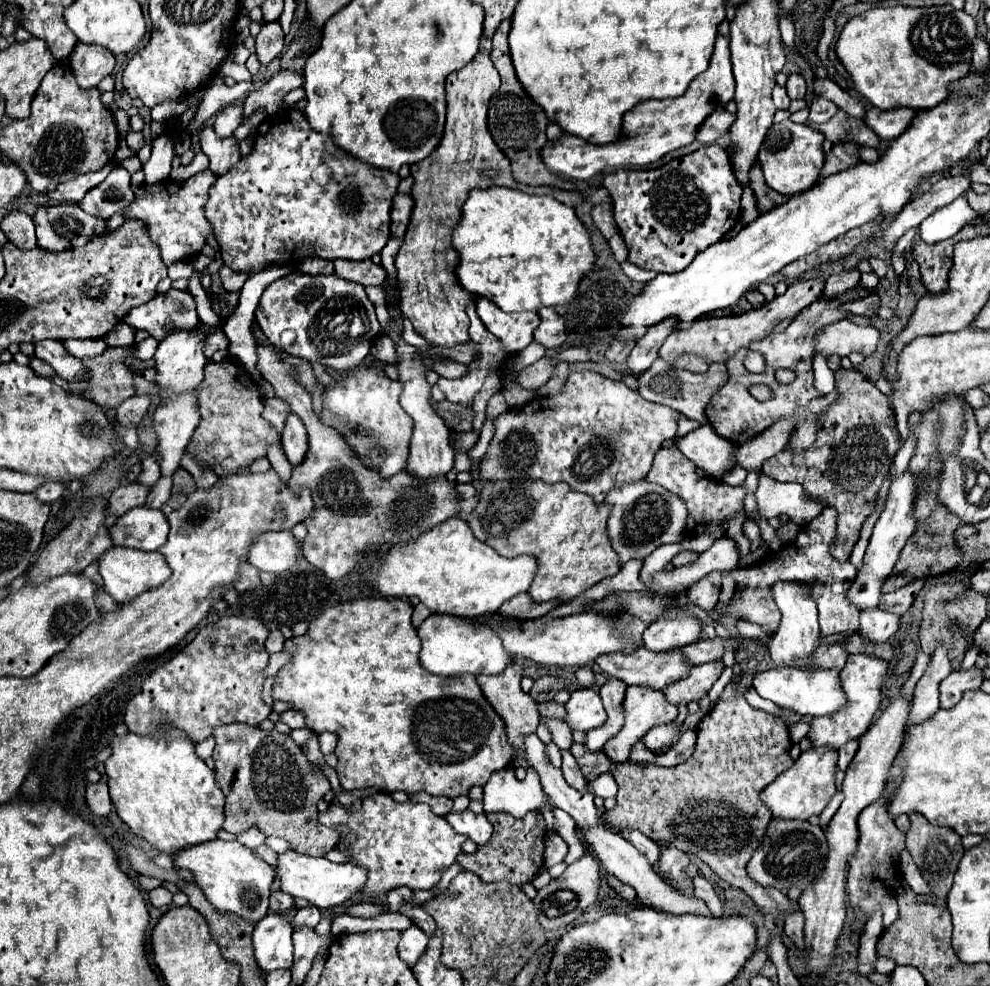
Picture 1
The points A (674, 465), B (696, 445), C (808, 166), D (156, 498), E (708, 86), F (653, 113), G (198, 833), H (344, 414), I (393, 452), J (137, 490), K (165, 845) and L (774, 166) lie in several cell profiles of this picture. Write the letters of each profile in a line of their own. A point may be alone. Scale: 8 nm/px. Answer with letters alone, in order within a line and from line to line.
A
B
C L
D
E F
G K
H I
J

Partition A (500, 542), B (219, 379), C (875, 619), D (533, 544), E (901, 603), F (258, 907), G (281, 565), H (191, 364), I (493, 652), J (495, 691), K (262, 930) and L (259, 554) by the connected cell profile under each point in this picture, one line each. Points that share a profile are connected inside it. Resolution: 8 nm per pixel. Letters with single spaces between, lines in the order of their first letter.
A D
B
C
E
F
G L
H
I
J
K

